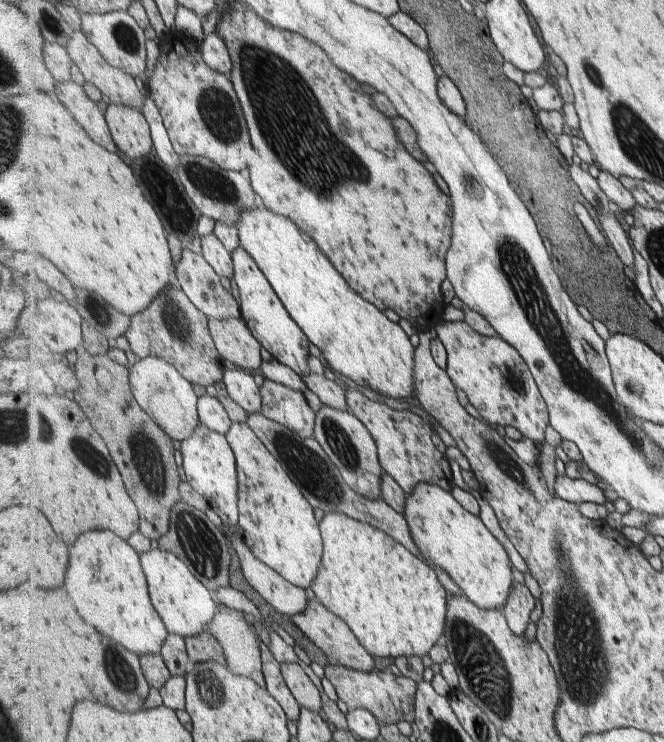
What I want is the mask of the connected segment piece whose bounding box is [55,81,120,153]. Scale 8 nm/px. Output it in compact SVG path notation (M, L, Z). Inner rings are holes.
M69 81L67 84L58 83L55 96L74 114L74 117L82 123L83 128L90 134L96 143L104 146L112 153L119 152L113 138L110 126L106 121L106 114L101 113L99 104L93 102L83 85L79 86L77 82Z

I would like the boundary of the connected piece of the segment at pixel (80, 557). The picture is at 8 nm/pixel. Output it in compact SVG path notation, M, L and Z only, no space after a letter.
M113 531L87 532L83 534L77 544L71 546L71 566L67 570L67 582L65 582L75 606L79 606L79 614L87 618L99 632L107 634L107 638L113 638L115 642L127 646L138 657L146 654L162 652L162 646L170 635L162 615L155 608L150 597L146 571L143 570L142 557L137 554L131 544Z

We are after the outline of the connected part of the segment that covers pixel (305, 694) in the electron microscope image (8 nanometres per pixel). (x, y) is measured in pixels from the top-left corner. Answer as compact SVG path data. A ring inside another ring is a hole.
M283 663L282 673L300 706L315 711L325 718L321 688L313 684L309 674L301 669L301 664Z

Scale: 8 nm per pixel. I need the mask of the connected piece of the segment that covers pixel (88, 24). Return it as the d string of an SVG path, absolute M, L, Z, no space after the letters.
M113 11L105 14L97 13L83 13L80 12L82 19L82 30L89 40L101 51L101 54L117 68L127 71L134 77L138 76L144 78L143 72L147 70L147 38L145 38L145 32L143 27L131 16L129 11Z

